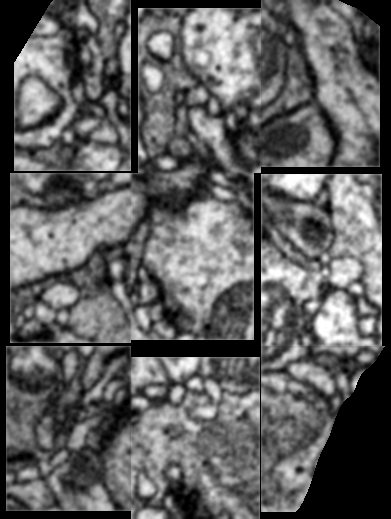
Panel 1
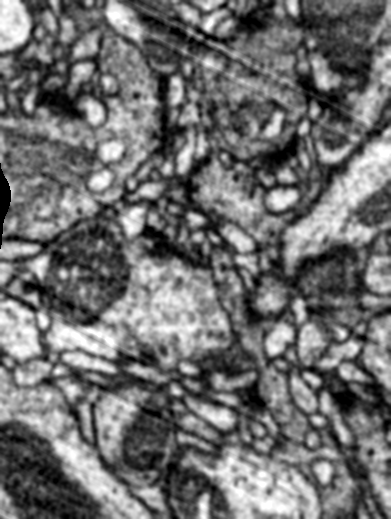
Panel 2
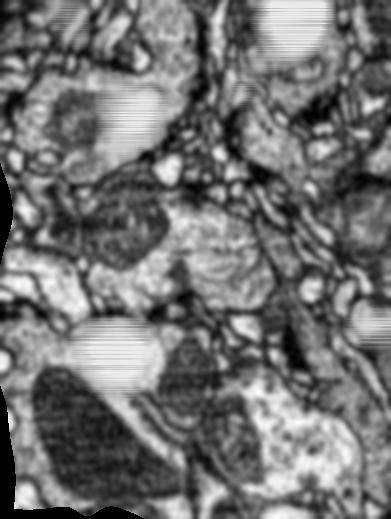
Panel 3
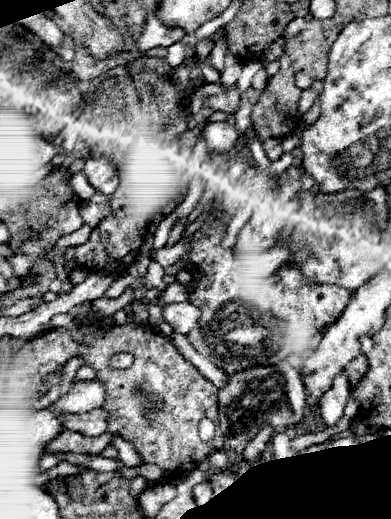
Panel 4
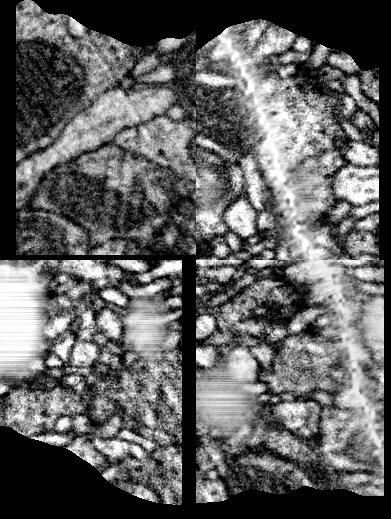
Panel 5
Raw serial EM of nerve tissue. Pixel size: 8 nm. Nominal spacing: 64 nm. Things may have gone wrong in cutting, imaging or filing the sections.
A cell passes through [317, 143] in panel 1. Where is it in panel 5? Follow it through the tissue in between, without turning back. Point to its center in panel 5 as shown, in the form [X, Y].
[112, 194]

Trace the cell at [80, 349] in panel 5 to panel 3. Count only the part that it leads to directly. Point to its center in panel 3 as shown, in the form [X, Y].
[348, 291]

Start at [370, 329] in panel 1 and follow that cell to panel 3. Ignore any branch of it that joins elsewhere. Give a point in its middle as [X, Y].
[0, 297]

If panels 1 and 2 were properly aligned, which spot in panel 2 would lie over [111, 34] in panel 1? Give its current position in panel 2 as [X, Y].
[372, 446]

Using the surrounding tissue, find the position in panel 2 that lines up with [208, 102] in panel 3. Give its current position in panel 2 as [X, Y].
[166, 157]

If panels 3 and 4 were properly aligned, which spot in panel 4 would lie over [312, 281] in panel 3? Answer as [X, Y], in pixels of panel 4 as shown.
[210, 133]

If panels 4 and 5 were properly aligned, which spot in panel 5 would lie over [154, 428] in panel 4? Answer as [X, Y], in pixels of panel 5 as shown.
[317, 123]

